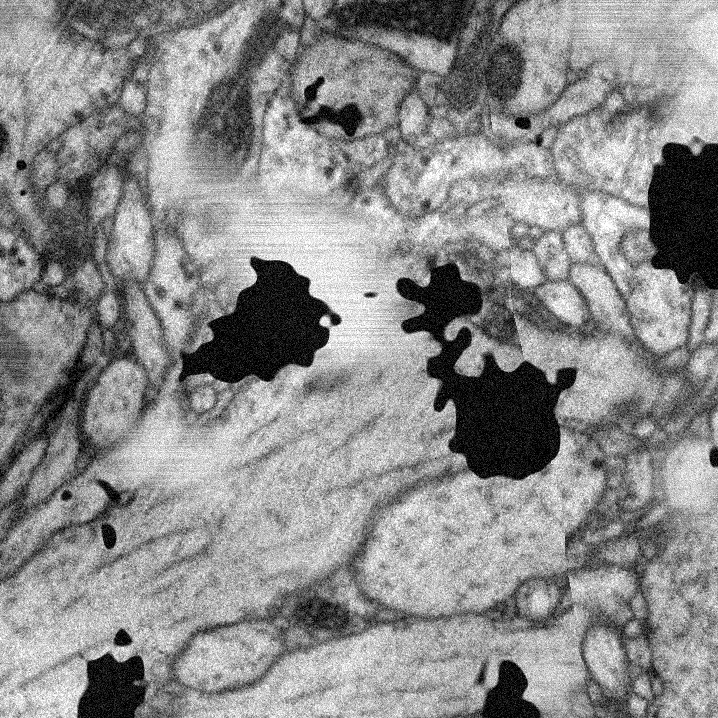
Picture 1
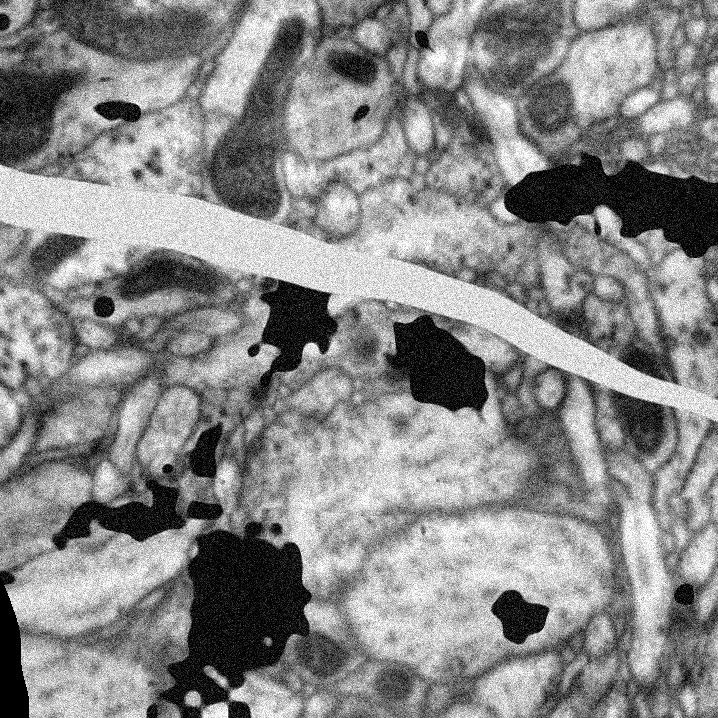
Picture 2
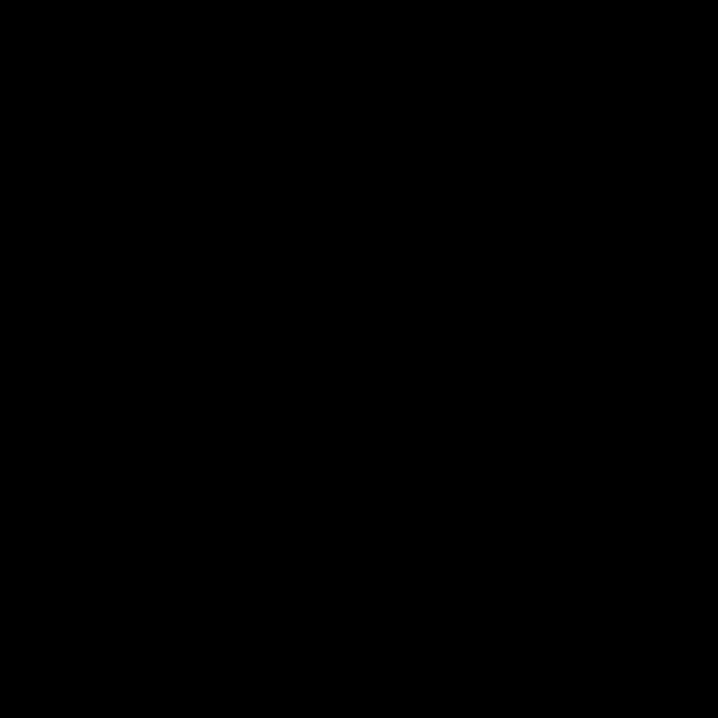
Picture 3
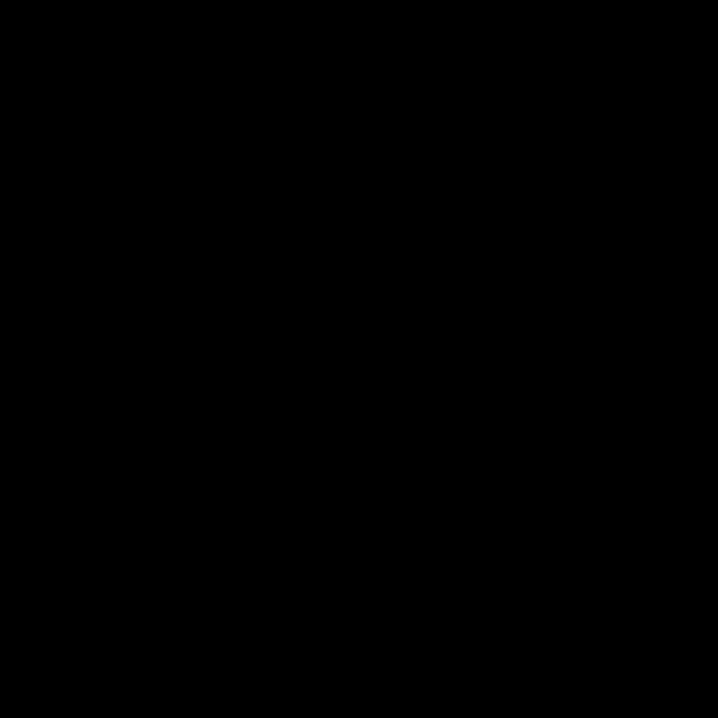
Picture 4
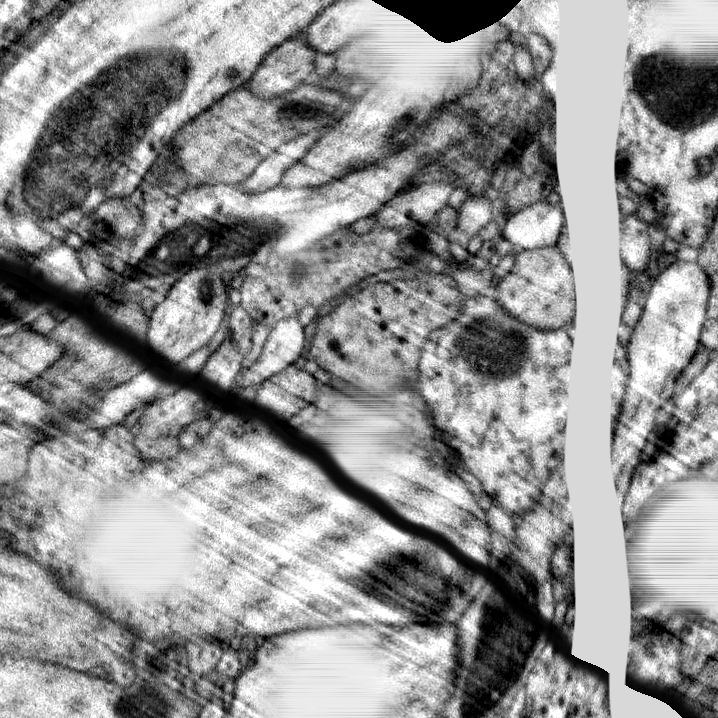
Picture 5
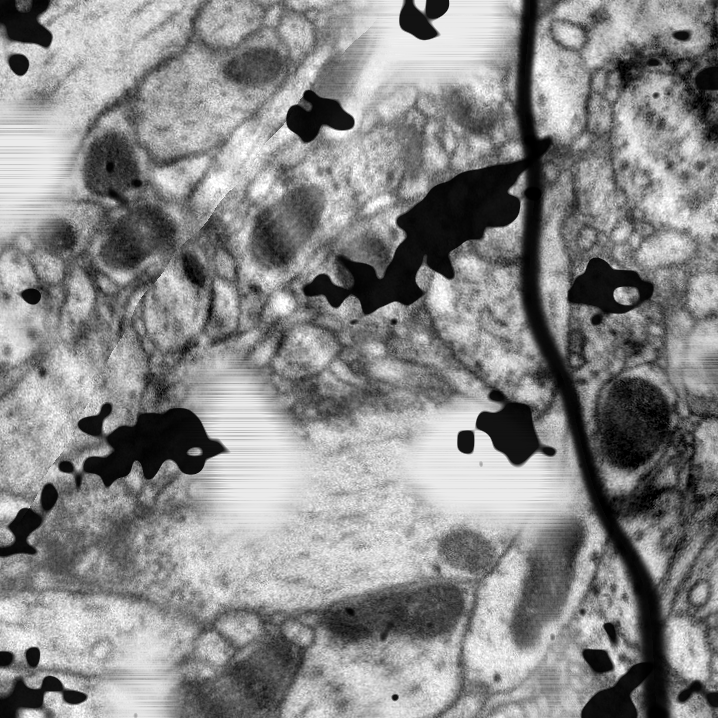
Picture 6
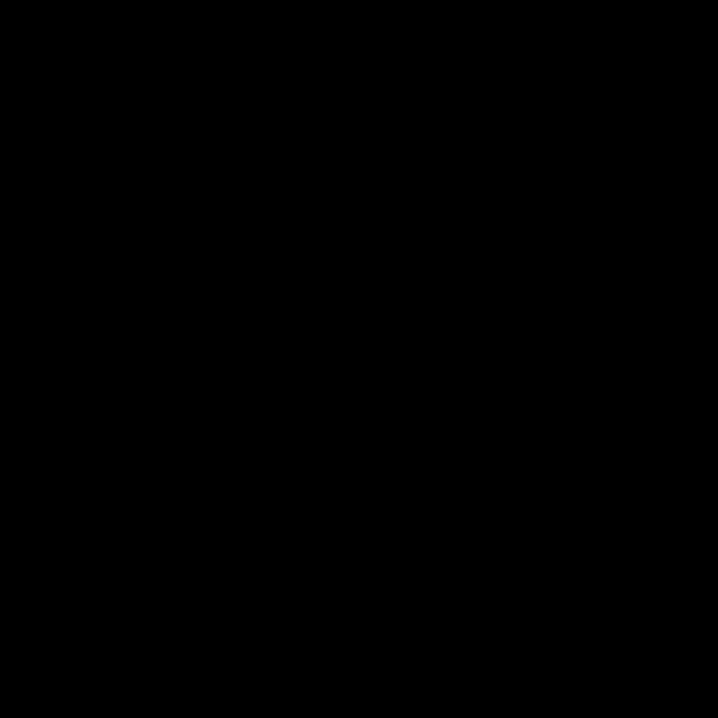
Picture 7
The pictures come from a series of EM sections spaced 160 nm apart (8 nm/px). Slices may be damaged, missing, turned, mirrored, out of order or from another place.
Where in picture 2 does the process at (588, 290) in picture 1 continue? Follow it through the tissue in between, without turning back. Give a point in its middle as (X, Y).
(650, 422)

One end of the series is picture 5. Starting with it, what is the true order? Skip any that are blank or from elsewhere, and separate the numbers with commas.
5, 6, 2, 1

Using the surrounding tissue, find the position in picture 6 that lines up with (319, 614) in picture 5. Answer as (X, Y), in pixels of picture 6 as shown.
(382, 587)

